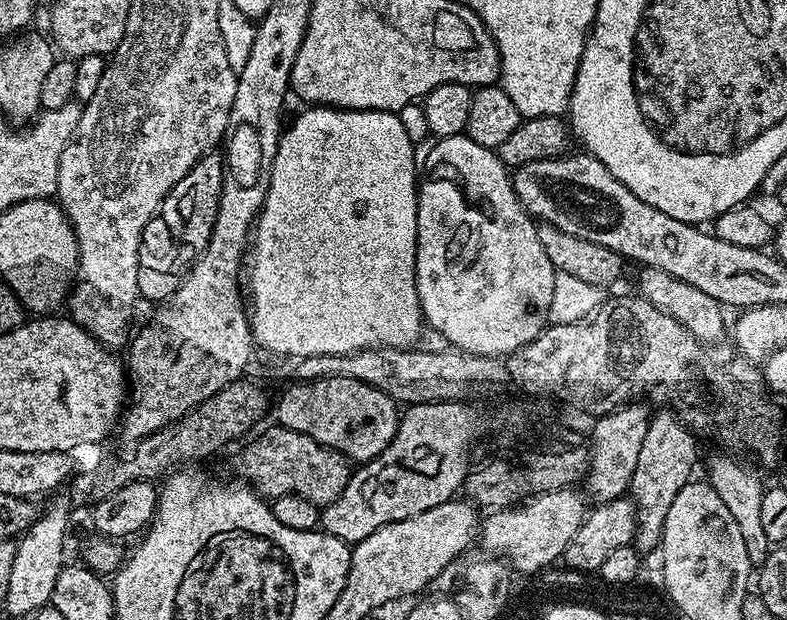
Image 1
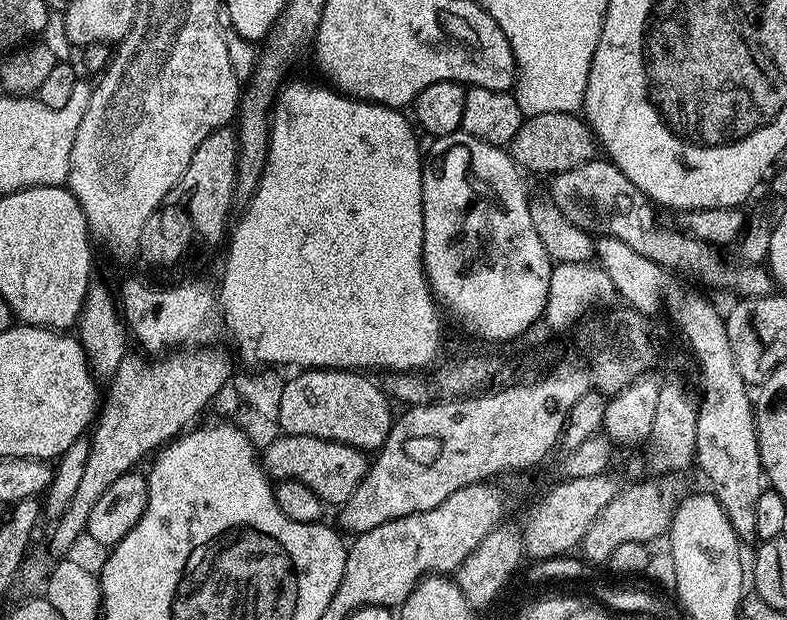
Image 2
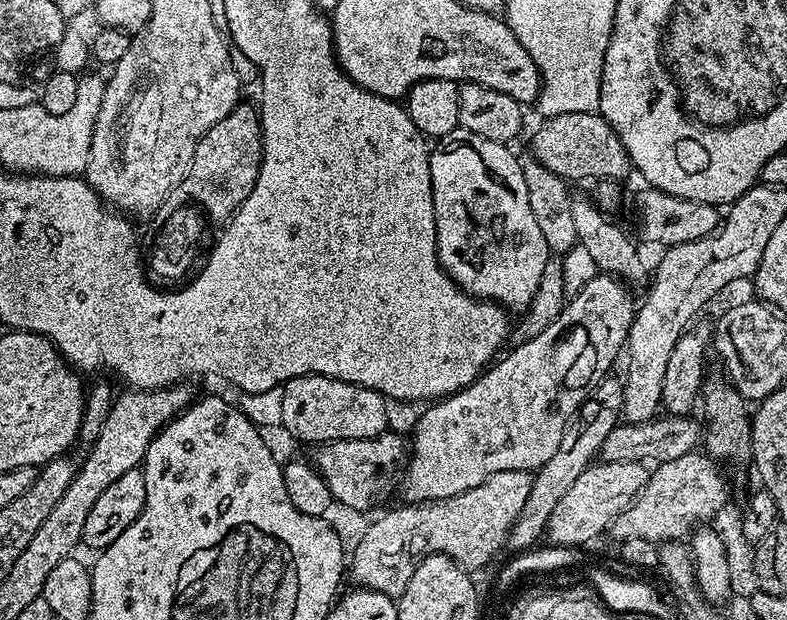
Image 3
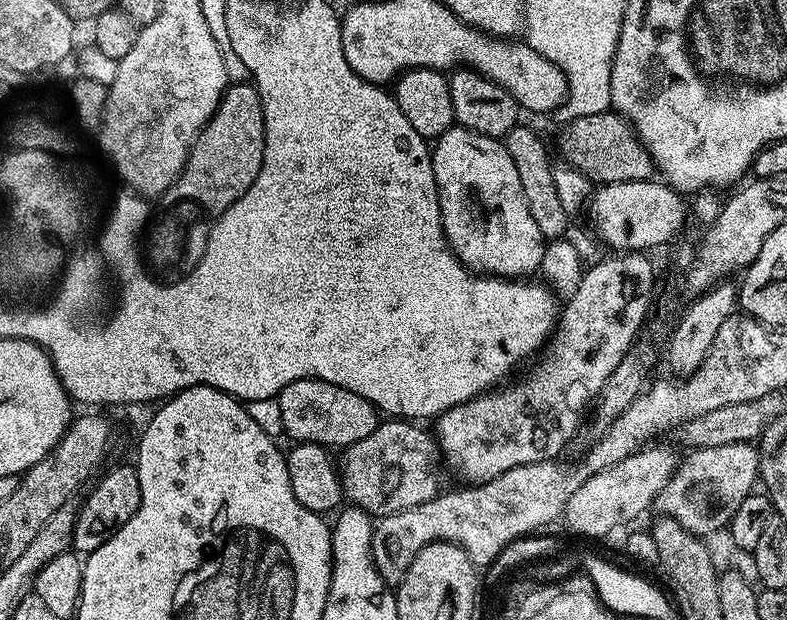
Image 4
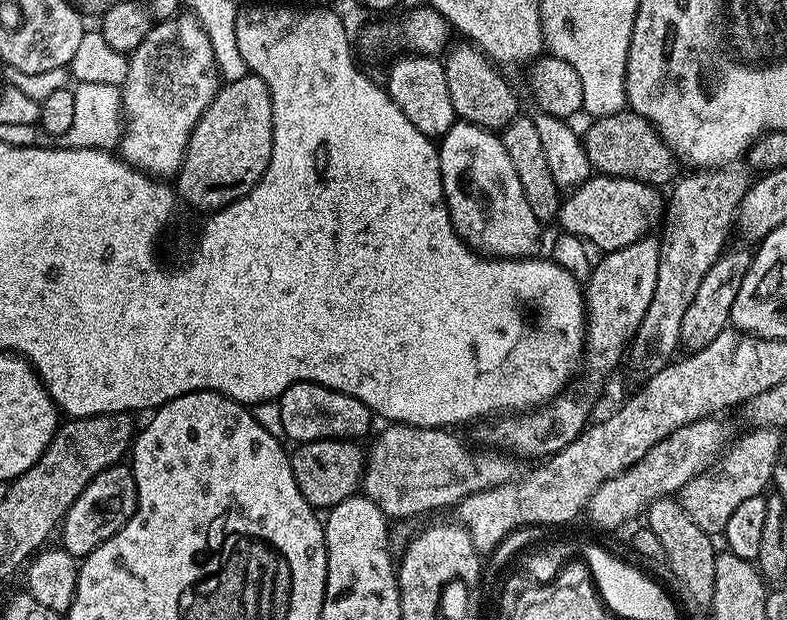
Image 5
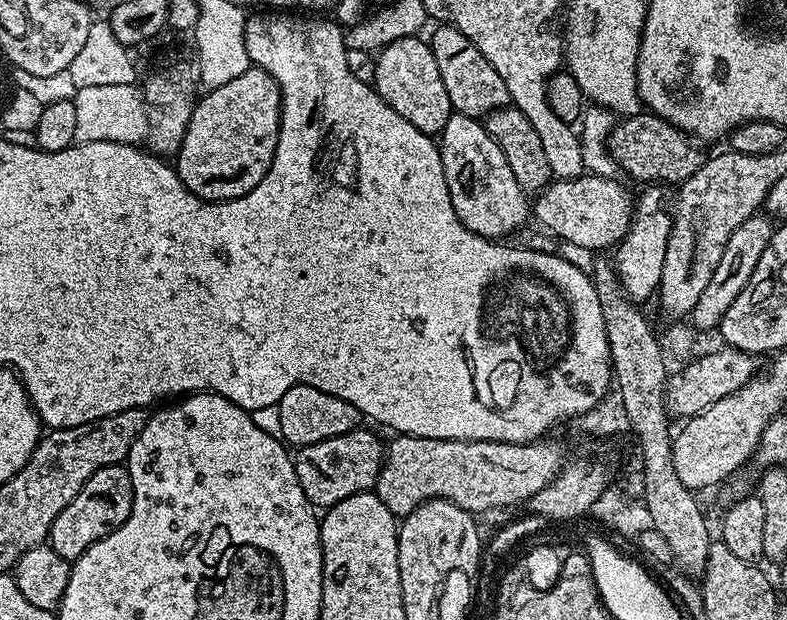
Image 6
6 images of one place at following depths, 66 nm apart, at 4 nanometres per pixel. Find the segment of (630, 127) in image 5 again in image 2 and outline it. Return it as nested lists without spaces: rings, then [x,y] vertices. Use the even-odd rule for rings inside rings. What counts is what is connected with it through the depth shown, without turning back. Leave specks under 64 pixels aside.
[[[575,112],[538,114],[528,116],[518,130],[518,134],[514,134],[510,145],[510,155],[516,167],[525,173],[555,174],[574,170],[574,166],[582,166],[586,162],[597,159],[598,141],[596,133],[593,132],[583,115]]]

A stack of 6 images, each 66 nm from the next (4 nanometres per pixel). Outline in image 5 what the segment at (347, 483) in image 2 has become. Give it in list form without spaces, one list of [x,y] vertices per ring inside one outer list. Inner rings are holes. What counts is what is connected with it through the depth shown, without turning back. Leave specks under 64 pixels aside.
[[[393,423],[385,428],[372,449],[367,449],[362,492],[393,521],[424,516],[439,508],[455,509],[470,494],[508,484],[517,475],[517,461],[511,455],[491,446],[472,449],[455,436],[455,431]]]

